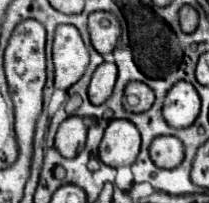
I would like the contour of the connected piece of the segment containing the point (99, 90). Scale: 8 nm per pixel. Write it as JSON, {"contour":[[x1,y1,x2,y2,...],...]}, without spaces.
{"contour":[[101,63,95,73,93,79,89,83,89,101,93,105,101,105,113,91,117,79,117,67,115,63]]}

